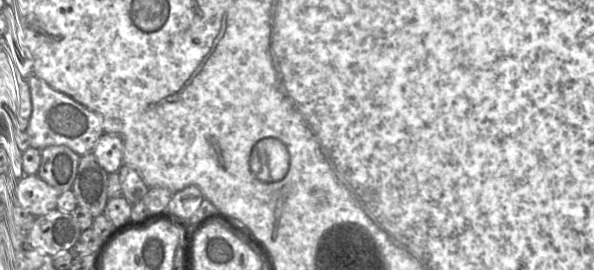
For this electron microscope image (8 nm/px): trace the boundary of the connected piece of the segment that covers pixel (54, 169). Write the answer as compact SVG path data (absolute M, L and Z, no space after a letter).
M49 146L40 150L41 163L37 176L59 192L71 191L77 201L72 213L84 213L88 218L101 215L112 197L121 197L118 173L107 173L92 153L78 155L65 146Z

